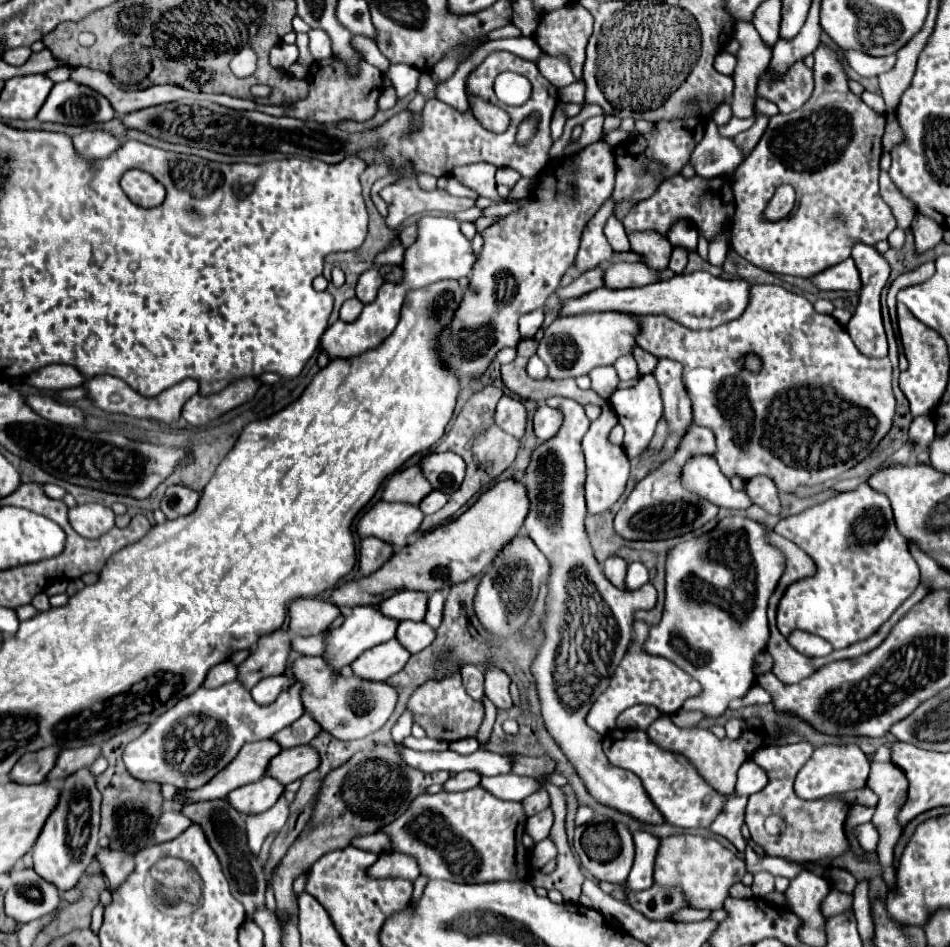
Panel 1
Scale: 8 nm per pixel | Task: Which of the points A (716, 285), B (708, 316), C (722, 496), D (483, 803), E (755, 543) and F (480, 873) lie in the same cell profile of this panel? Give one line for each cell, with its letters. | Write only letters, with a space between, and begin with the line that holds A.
A B
C
D F
E

